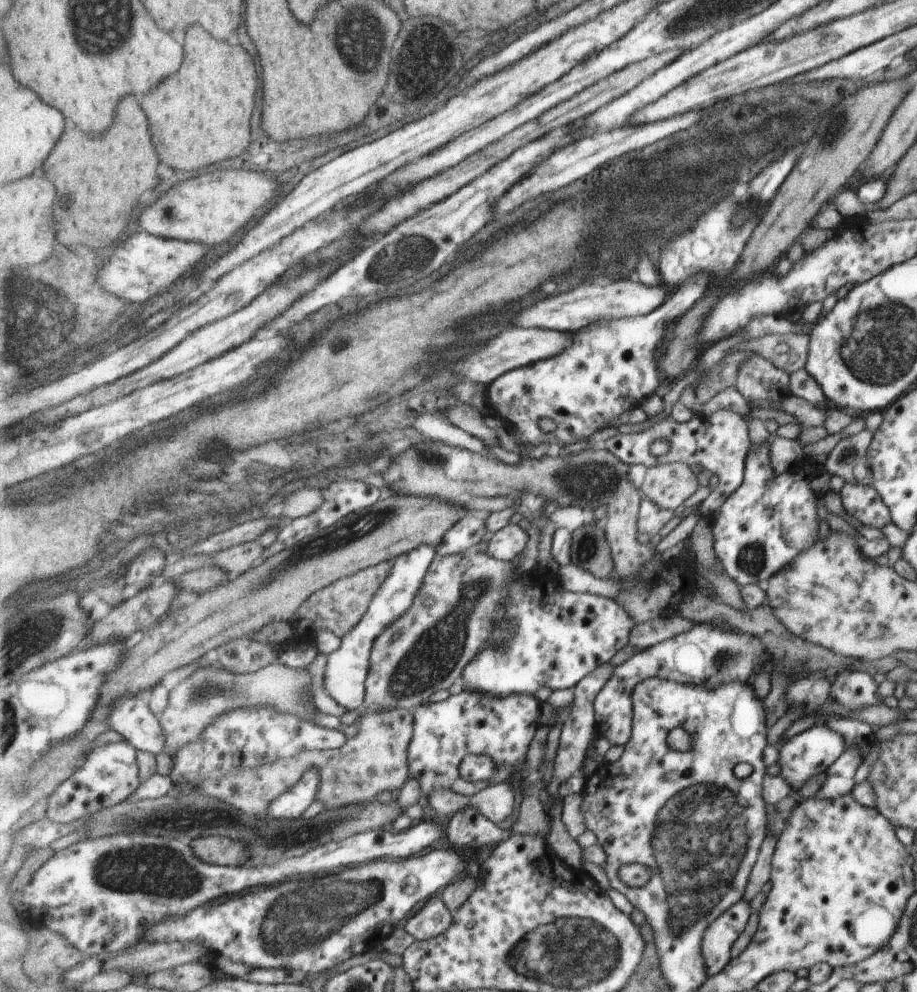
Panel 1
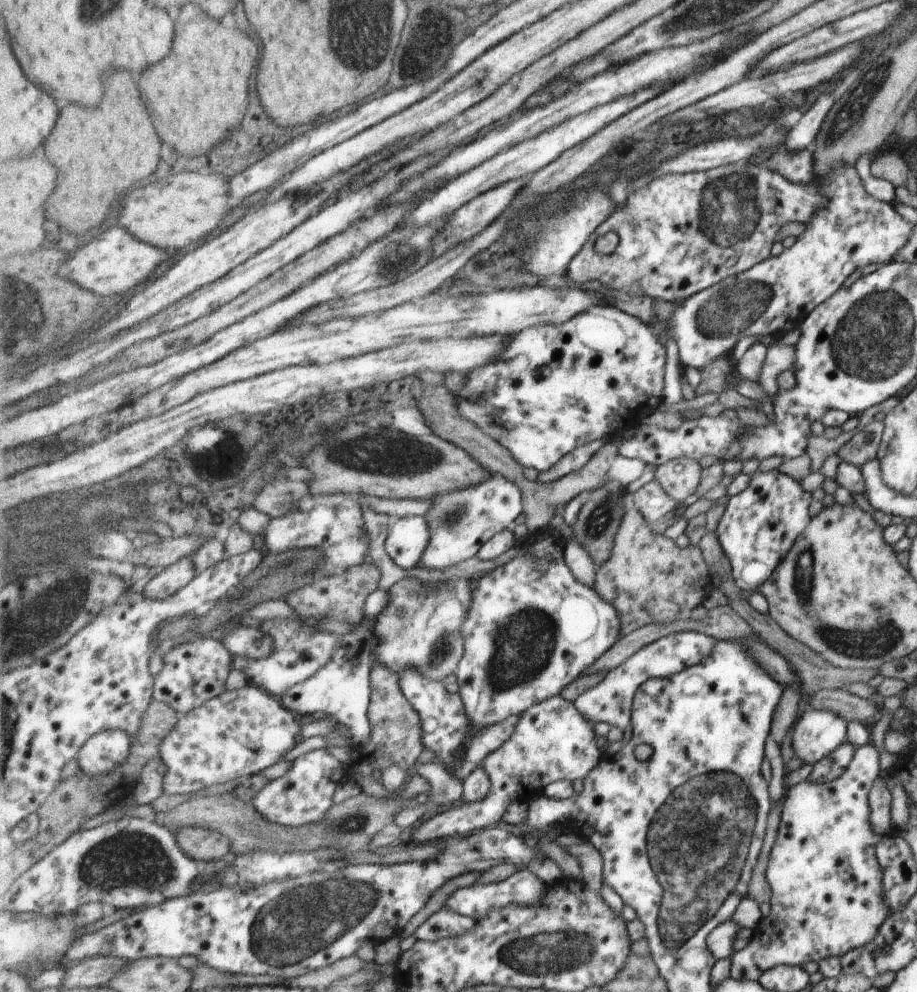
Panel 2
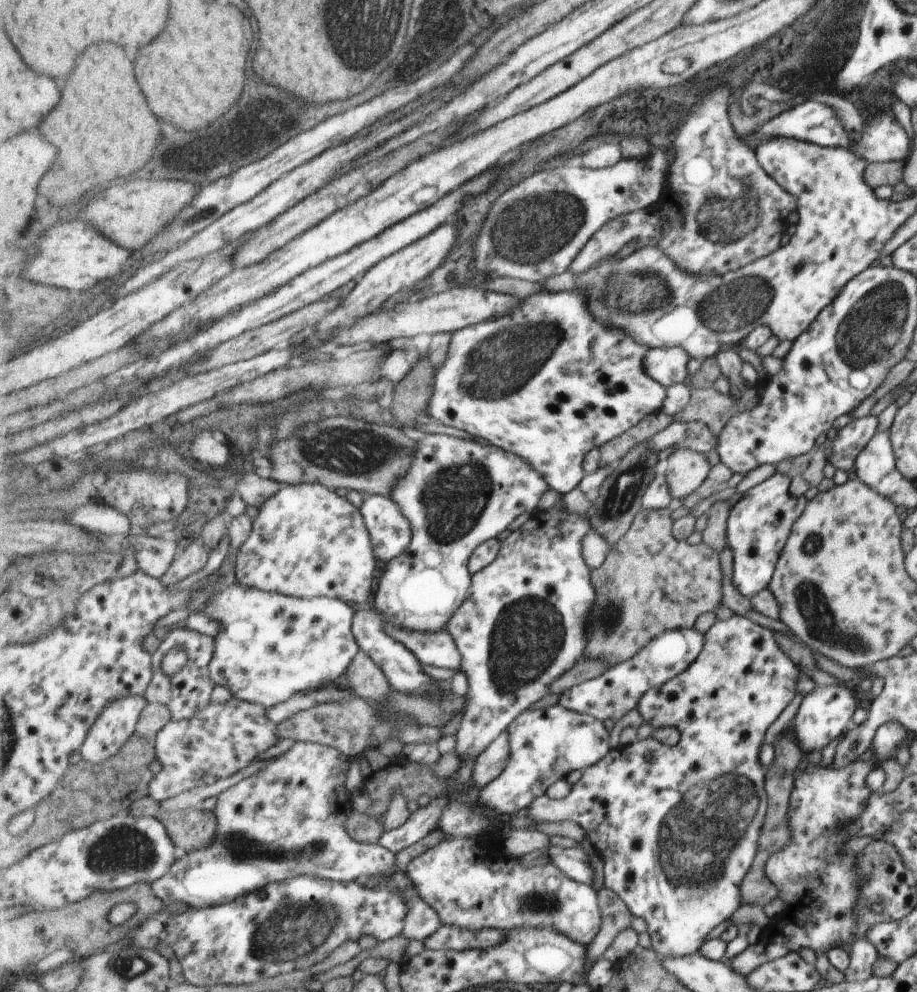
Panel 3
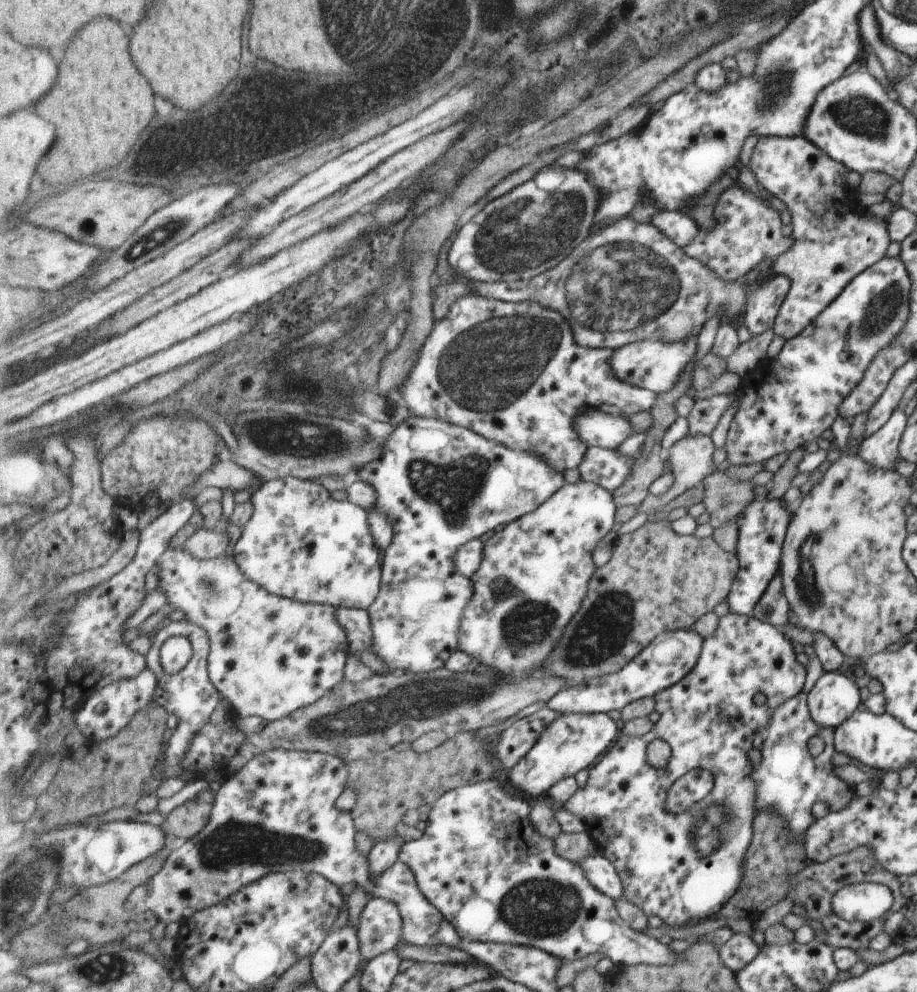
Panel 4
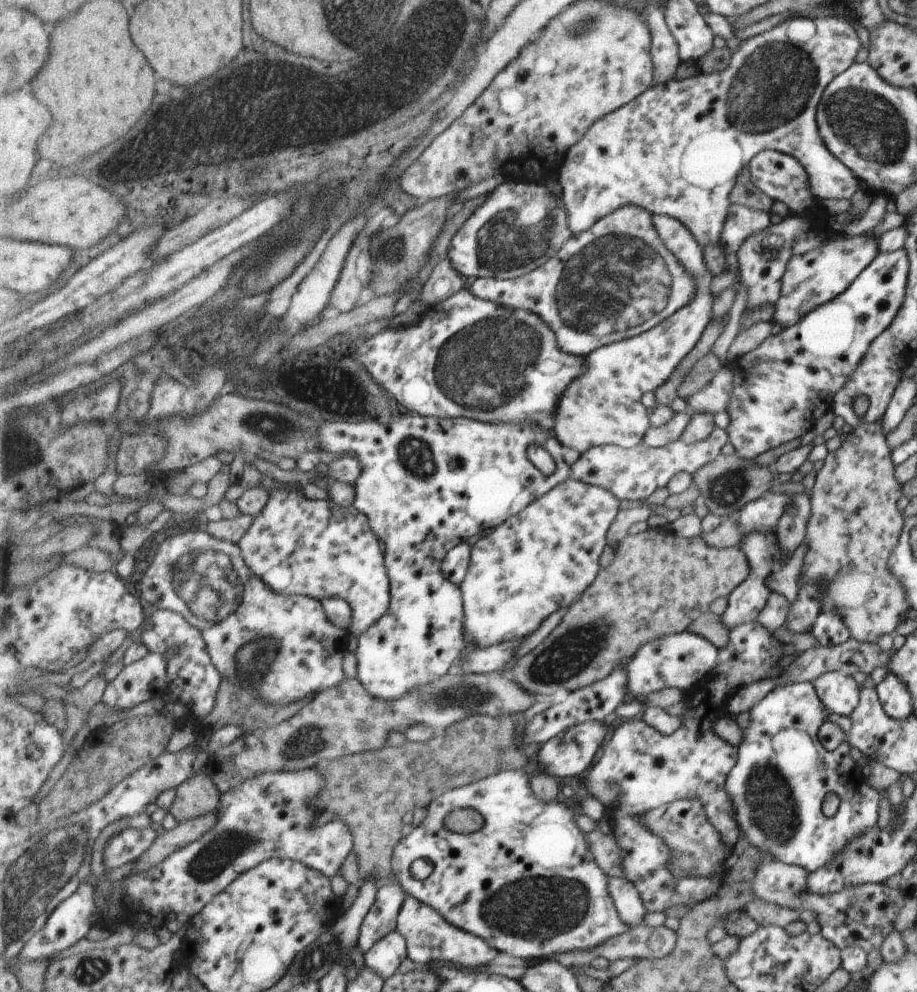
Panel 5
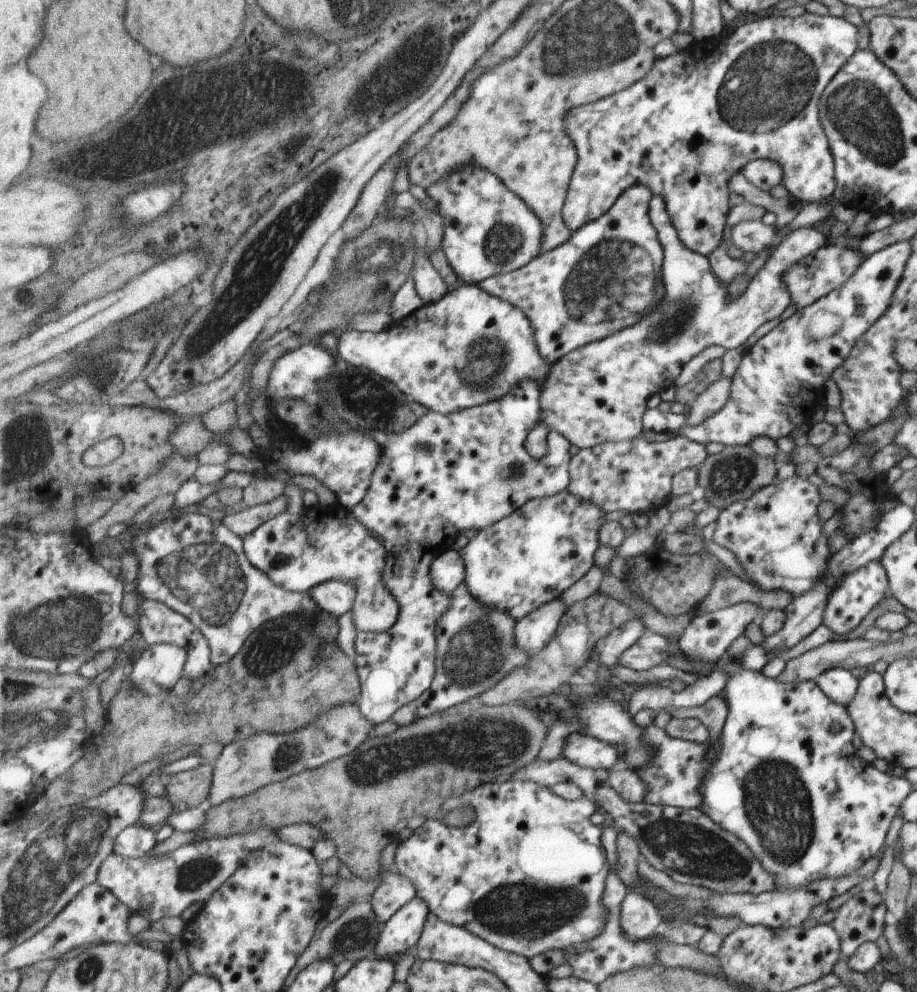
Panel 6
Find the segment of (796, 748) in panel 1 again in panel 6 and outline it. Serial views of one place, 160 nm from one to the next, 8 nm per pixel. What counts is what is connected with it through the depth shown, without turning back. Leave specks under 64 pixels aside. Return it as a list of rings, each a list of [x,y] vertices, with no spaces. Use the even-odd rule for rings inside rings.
[[[840,668],[827,669],[818,674],[814,681],[827,698],[844,707],[851,702],[858,685],[858,679]]]

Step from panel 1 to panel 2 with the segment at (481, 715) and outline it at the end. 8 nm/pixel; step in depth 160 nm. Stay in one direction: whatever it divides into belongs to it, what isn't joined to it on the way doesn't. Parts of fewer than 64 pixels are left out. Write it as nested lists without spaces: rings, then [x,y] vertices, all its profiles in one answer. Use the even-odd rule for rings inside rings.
[[[406,669],[399,677],[399,682],[408,702],[421,717],[424,748],[431,750],[436,755],[434,761],[443,765],[447,772],[455,775],[462,783],[477,767],[481,766],[485,757],[500,749],[504,742],[512,738],[523,716],[523,714],[516,714],[487,728],[472,732],[472,720],[469,718],[464,698],[459,692],[449,694],[444,681],[434,681],[424,677],[415,669]],[[460,749],[464,751],[461,758],[458,755]]]

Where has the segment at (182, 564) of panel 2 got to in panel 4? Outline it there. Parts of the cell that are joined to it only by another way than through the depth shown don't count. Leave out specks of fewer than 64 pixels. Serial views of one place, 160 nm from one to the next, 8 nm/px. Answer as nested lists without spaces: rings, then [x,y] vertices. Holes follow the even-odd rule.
[[[216,528],[214,531],[201,529],[184,542],[184,549],[191,557],[201,561],[221,557],[227,545],[227,532]]]

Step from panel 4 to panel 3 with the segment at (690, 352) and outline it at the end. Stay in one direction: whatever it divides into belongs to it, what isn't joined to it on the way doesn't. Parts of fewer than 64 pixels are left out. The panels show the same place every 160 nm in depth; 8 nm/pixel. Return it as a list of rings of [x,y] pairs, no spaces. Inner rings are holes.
[[[679,347],[650,348],[645,364],[648,373],[658,383],[671,386],[675,383],[686,383],[688,353]]]

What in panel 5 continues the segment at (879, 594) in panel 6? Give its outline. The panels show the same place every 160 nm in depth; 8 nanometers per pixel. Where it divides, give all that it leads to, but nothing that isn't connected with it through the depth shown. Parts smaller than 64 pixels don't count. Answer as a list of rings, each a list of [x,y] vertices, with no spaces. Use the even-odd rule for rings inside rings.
[[[834,609],[819,613],[811,623],[809,632],[821,647],[840,645],[849,639],[848,627]]]

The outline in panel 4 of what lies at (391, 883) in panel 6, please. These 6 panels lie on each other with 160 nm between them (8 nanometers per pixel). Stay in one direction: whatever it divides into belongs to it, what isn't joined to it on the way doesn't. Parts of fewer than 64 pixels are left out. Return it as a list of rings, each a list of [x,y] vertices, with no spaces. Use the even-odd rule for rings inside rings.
[[[371,897],[361,920],[358,937],[363,958],[367,962],[393,951],[403,941],[404,918],[393,901]]]

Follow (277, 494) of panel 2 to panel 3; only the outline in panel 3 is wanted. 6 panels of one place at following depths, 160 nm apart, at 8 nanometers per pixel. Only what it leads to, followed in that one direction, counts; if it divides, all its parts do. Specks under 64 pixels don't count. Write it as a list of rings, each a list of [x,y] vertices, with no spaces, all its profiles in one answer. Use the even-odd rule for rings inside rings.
[[[257,473],[245,474],[236,484],[236,490],[246,504],[258,510],[282,488],[283,484],[277,479],[265,479]]]

